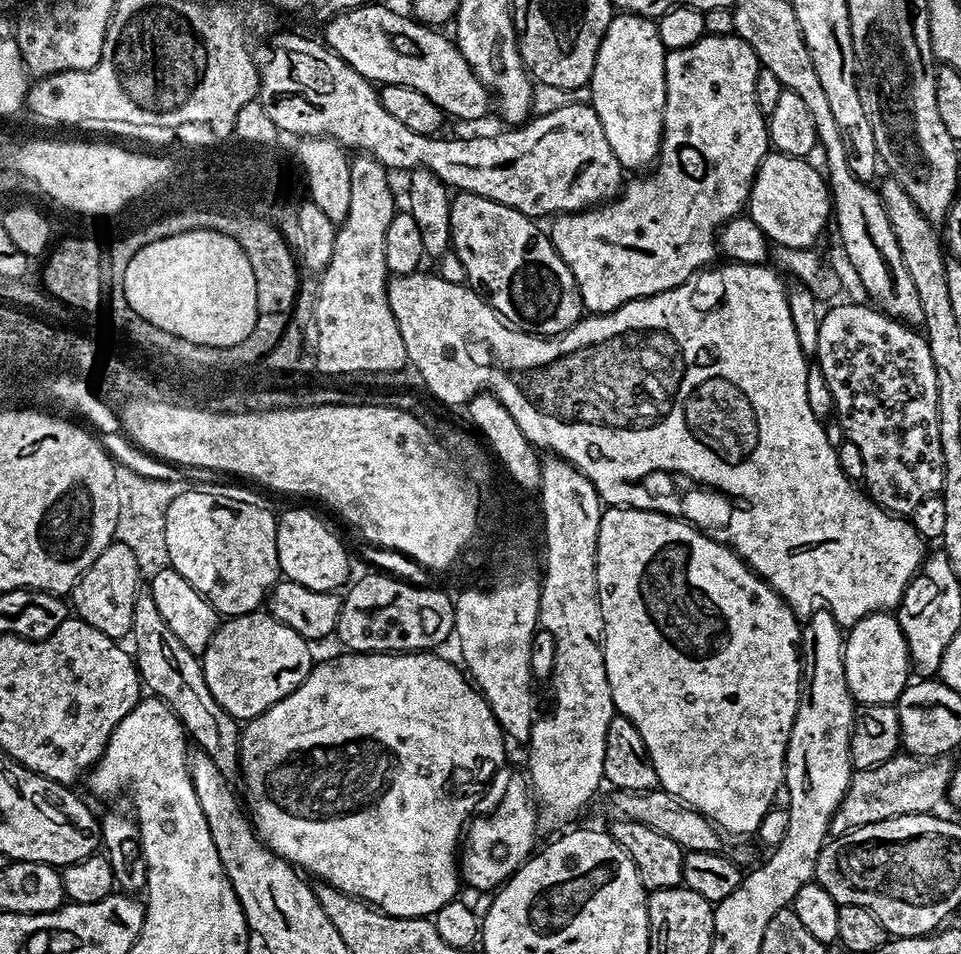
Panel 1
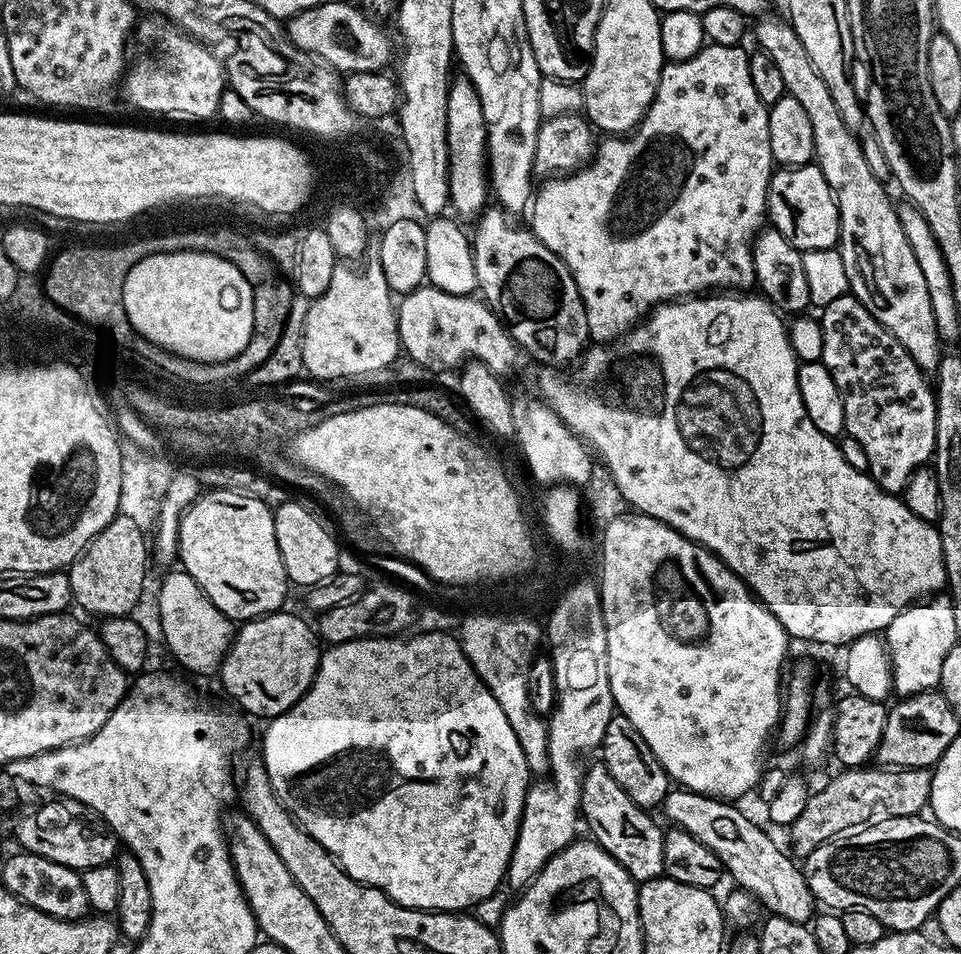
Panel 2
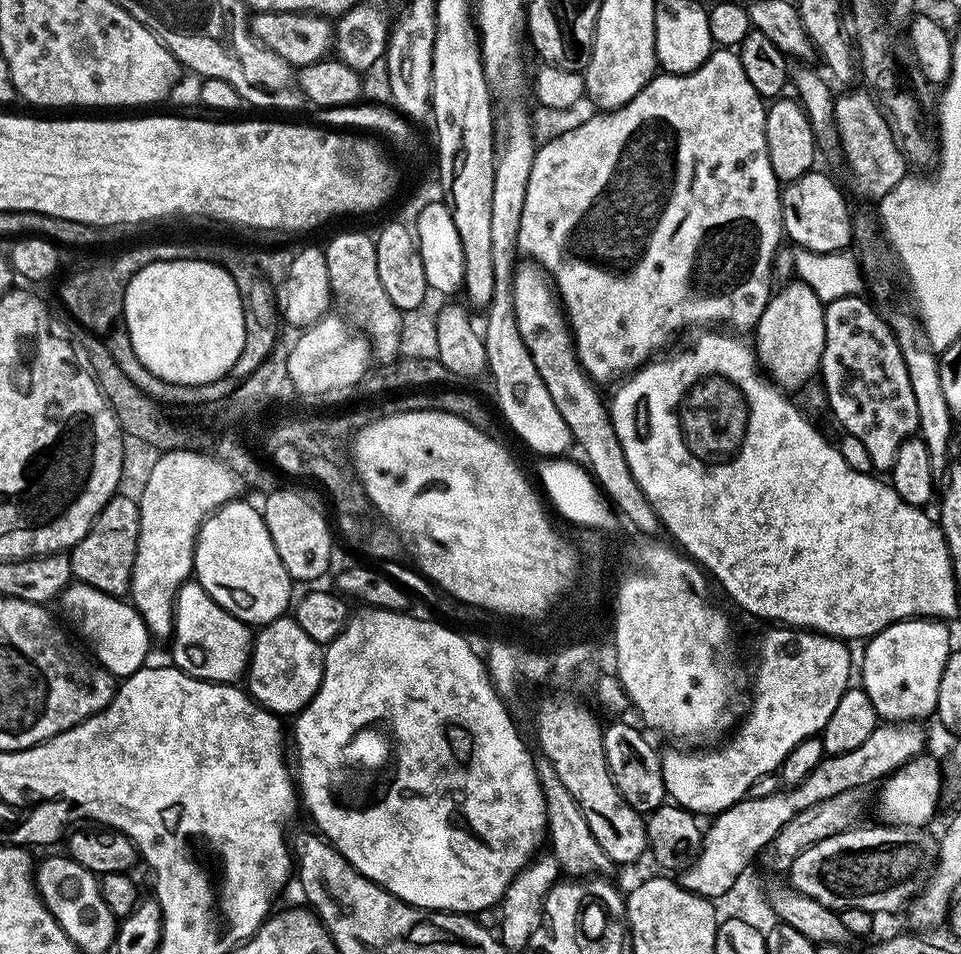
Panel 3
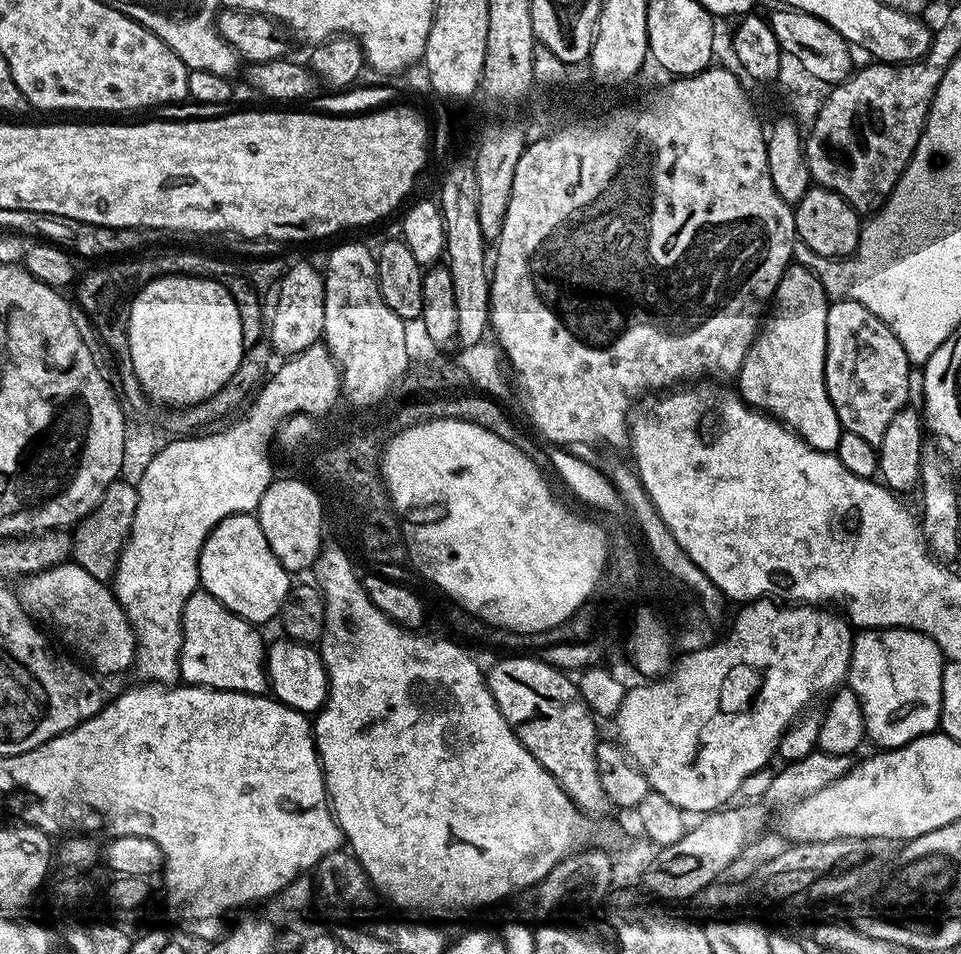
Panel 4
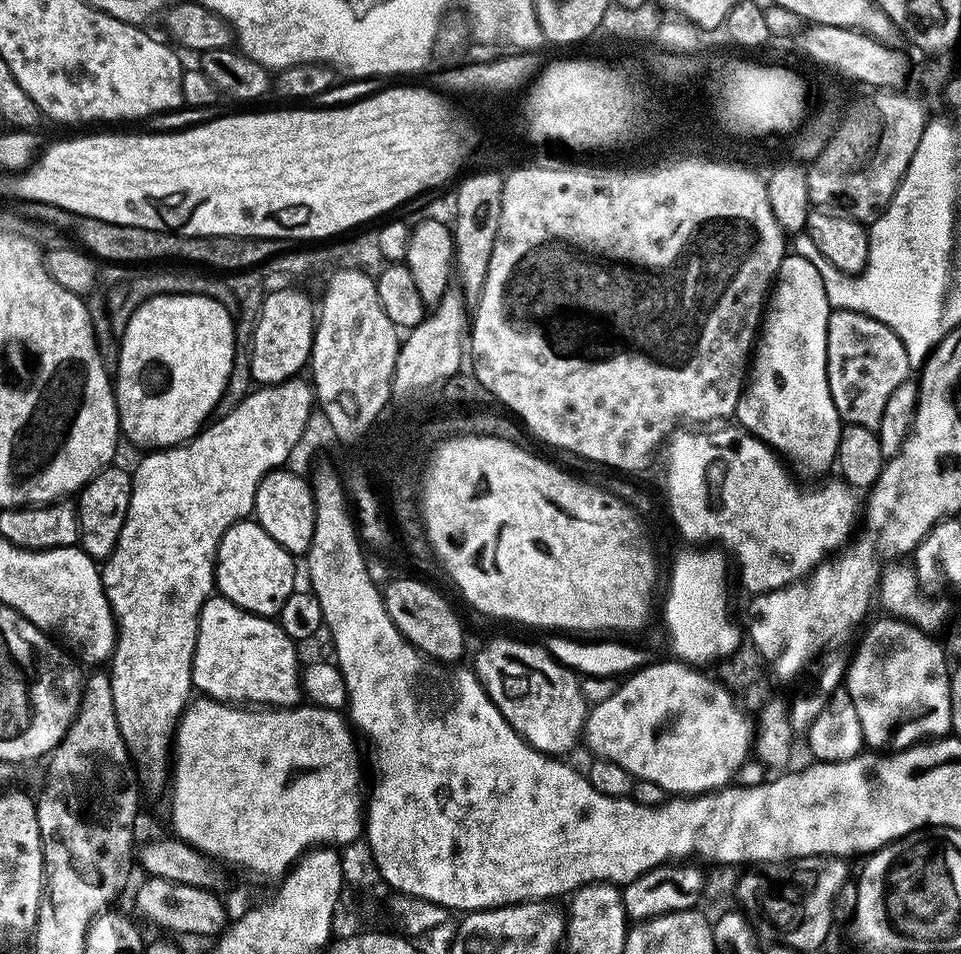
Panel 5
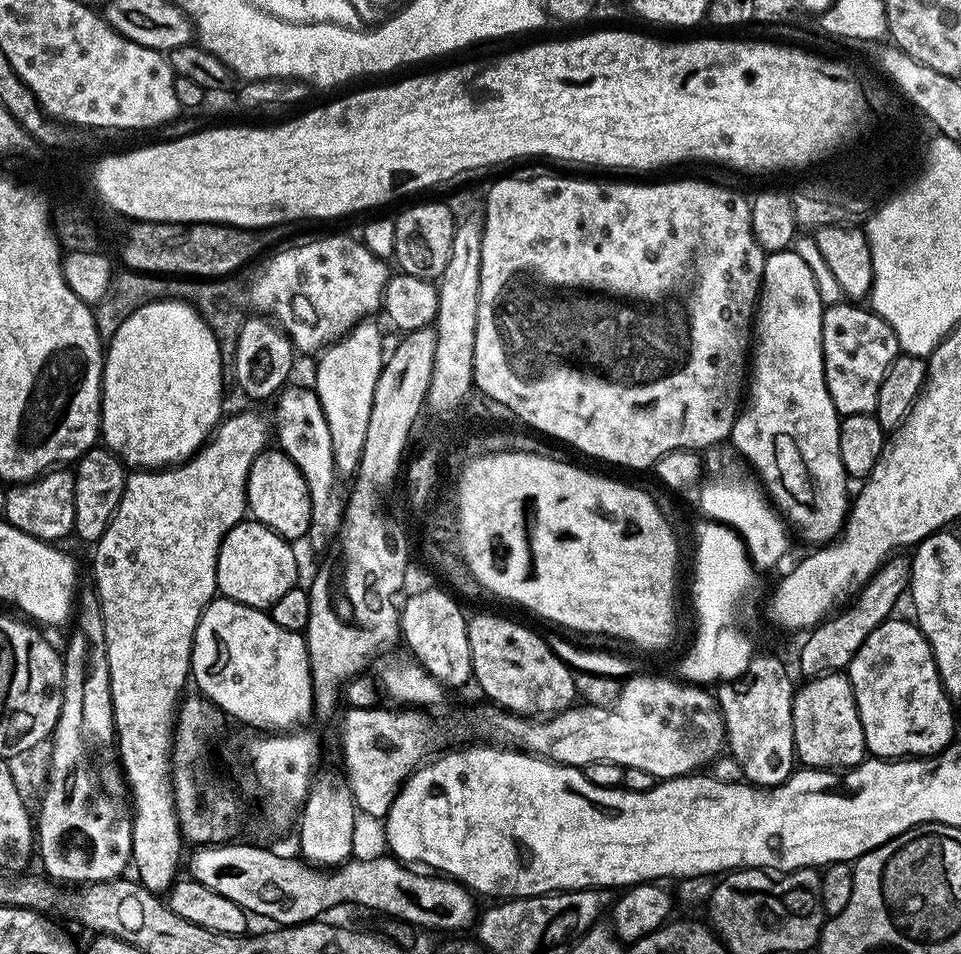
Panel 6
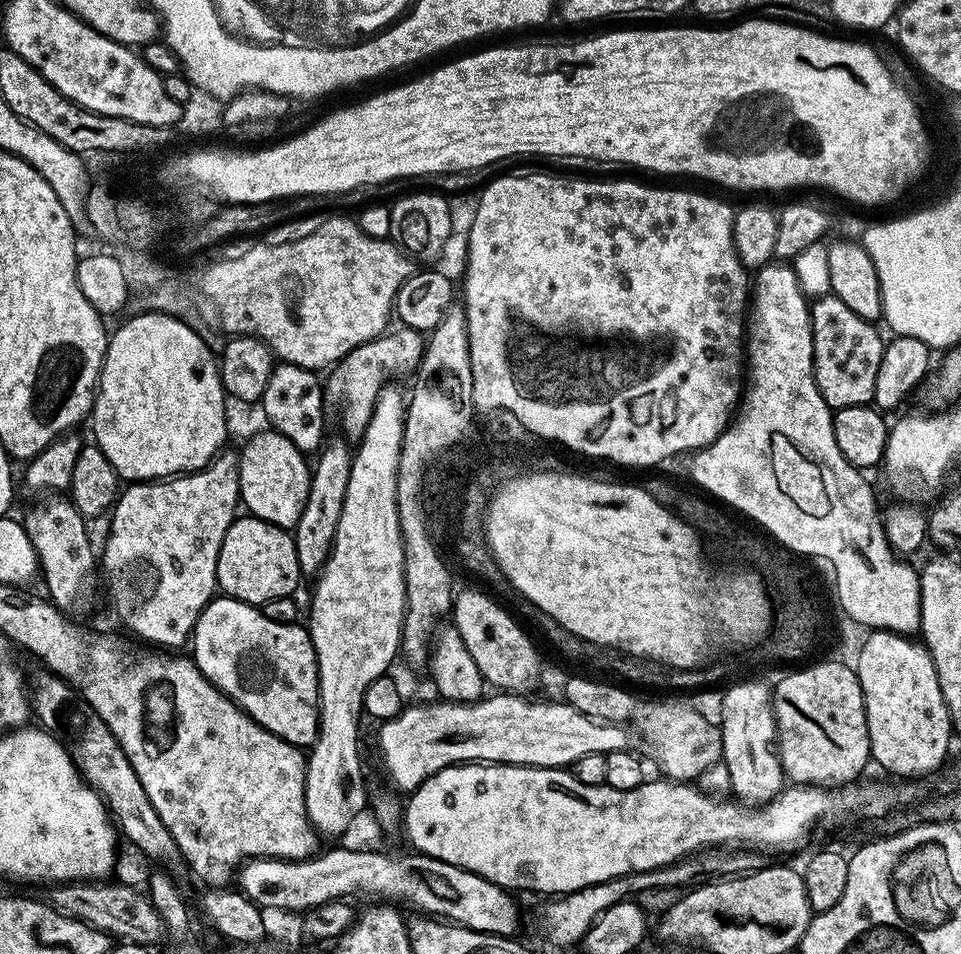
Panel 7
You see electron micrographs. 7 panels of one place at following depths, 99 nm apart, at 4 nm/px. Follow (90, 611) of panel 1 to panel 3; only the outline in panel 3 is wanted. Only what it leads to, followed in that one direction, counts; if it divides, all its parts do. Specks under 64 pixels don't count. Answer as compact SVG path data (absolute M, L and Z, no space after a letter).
M119 494L111 496L106 506L102 506L98 518L94 518L86 538L70 549L73 577L81 584L94 586L94 590L102 590L111 596L127 597L134 570L134 554L138 550L139 529L139 503Z

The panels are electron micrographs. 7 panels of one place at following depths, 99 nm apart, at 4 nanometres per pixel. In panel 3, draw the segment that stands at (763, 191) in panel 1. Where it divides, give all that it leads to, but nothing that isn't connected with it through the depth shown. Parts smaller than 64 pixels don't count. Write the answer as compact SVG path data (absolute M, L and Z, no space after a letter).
M813 170L802 178L787 181L780 194L780 205L784 234L793 240L793 245L815 252L842 252L853 243L854 212L848 209L843 190L826 173Z

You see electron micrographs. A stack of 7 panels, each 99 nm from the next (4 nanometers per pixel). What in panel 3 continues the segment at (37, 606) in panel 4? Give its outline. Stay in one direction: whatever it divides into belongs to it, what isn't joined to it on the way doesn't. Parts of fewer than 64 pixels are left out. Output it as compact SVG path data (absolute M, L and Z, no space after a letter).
M73 582L64 589L63 600L64 612L68 615L69 622L80 631L81 638L88 643L87 651L94 657L95 663L102 665L117 678L134 674L149 663L148 627L136 607L127 599L94 590L94 586L89 584Z

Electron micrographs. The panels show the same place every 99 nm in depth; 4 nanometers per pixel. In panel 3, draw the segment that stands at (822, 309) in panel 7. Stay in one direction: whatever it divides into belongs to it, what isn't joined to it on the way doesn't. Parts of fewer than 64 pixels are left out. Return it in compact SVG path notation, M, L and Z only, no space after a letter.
M863 295L838 298L824 305L824 349L820 359L819 379L824 379L824 392L828 395L828 404L836 415L838 423L849 436L858 438L866 451L870 453L870 462L877 473L887 473L894 466L894 454L904 440L917 435L920 427L918 406L914 403L914 390L910 390L910 374L906 374L906 362L902 350L896 341L896 335L888 327L888 321L879 316L864 301Z

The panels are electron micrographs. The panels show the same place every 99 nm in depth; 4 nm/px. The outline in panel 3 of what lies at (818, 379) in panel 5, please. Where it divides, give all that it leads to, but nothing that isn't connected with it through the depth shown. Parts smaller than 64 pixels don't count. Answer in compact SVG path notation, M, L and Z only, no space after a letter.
M792 278L773 291L766 310L757 322L754 335L754 351L757 361L773 384L781 389L800 388L811 376L820 371L820 359L824 349L826 330L824 329L823 302L801 280Z

